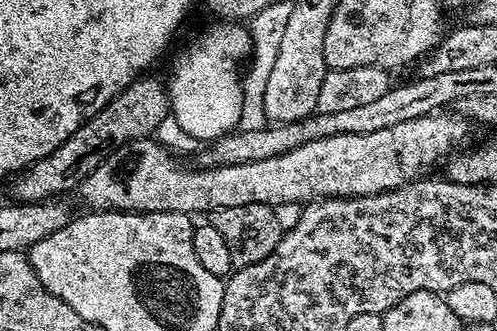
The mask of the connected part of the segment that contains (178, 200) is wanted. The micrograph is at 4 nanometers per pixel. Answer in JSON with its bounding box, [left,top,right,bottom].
[79,113,470,217]

